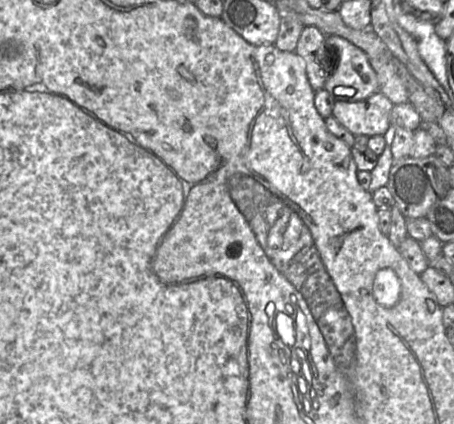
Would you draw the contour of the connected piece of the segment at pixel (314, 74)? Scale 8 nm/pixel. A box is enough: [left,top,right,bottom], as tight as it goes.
[295,26,336,92]

